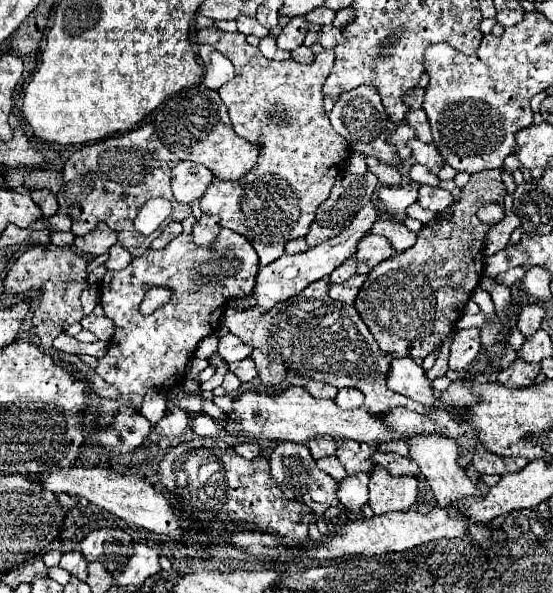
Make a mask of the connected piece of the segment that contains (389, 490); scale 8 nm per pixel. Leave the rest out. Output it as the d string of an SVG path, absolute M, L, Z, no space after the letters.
M374 471L368 483L370 509L374 515L388 511L408 511L416 503L418 481L414 477L390 477L386 471Z

